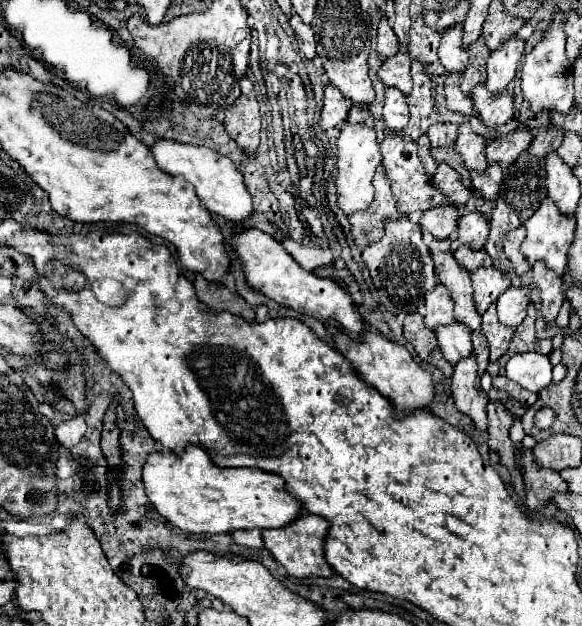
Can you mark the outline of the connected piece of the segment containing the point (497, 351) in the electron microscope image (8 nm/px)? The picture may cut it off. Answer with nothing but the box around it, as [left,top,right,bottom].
[481,303,515,361]

